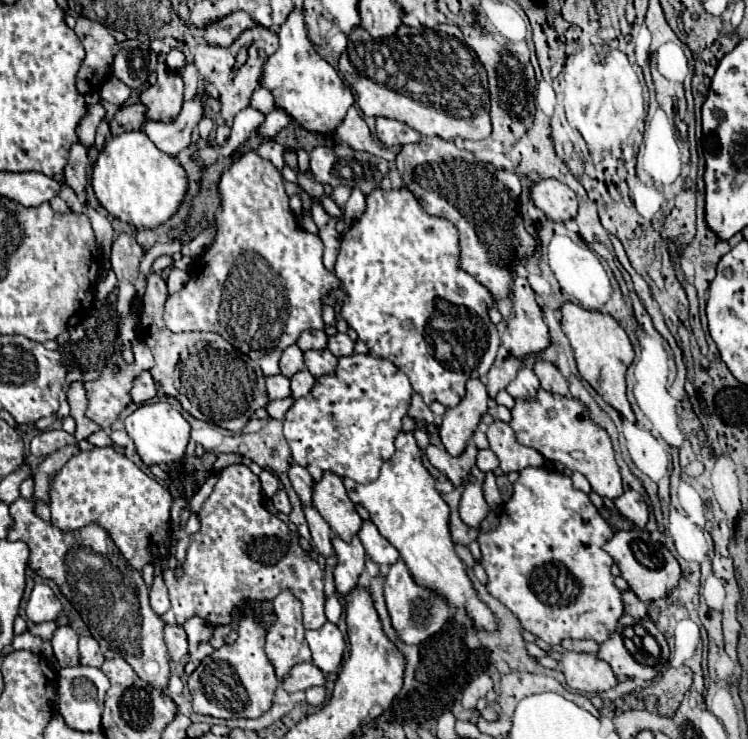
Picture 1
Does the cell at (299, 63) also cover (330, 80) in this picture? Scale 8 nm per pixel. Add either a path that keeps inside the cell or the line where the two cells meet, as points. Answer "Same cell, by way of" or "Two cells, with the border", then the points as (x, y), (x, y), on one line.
Same cell, by way of (316, 69)

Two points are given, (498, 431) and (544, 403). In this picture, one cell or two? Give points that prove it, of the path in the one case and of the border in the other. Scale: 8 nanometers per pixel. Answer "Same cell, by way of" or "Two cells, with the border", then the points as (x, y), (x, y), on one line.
Two cells, with the border (509, 423), (516, 434), (516, 439), (522, 445), (536, 449), (549, 462), (553, 463)

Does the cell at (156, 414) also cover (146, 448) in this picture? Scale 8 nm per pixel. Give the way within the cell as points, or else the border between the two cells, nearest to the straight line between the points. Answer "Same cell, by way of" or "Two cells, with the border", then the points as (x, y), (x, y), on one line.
Same cell, by way of (156, 430)

